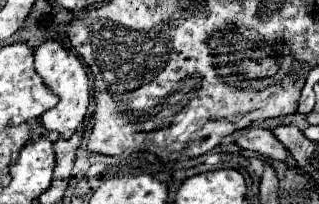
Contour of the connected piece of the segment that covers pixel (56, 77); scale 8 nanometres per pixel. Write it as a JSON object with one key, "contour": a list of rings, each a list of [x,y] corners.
{"contour":[[[48,40],[44,42],[40,48],[36,48],[34,52],[34,66],[36,66],[36,72],[40,74],[40,78],[44,80],[44,84],[60,98],[60,102],[46,110],[40,118],[42,126],[50,132],[58,132],[60,138],[70,138],[78,126],[82,124],[84,116],[86,116],[86,110],[88,110],[88,102],[90,102],[90,78],[80,62],[78,56],[70,54],[62,42],[58,40]]]}

